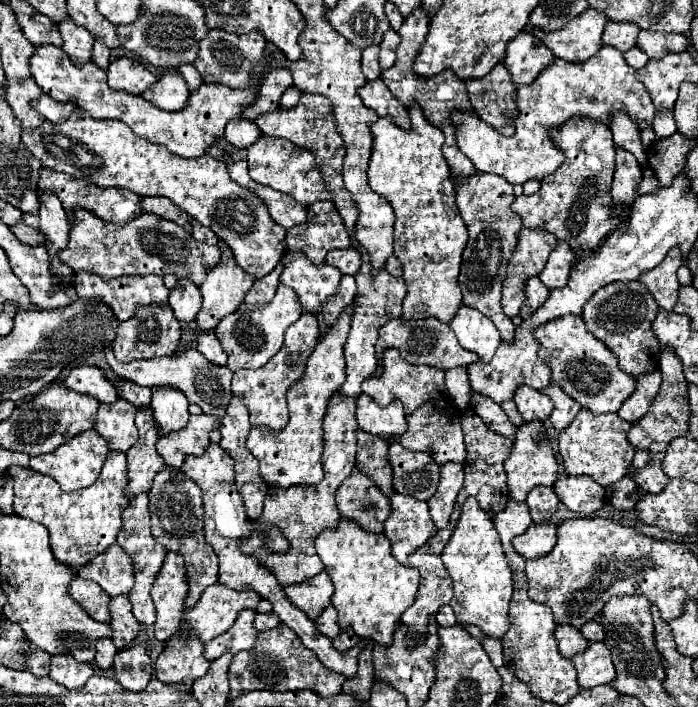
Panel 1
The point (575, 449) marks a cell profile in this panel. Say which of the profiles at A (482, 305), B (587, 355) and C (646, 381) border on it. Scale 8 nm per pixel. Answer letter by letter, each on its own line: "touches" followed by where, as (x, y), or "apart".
A: apart
B: touches (597, 413)
C: touches (622, 418)

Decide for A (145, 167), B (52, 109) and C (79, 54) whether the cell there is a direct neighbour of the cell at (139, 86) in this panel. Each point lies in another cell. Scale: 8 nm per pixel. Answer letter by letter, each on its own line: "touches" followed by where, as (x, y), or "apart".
A: apart
B: apart
C: apart

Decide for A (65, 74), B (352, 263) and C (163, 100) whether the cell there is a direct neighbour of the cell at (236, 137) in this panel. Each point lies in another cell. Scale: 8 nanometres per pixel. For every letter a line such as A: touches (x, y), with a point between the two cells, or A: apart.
A: touches (227, 123)
B: apart
C: apart

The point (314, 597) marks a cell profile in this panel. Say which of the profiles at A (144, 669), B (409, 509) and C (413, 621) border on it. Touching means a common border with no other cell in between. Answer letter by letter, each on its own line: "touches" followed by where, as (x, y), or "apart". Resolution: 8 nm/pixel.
A: apart
B: apart
C: apart

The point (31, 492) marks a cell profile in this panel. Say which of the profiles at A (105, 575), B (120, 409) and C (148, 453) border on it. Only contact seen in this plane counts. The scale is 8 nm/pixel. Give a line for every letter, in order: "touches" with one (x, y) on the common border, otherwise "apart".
A: touches (96, 555)
B: touches (118, 451)
C: touches (127, 477)

